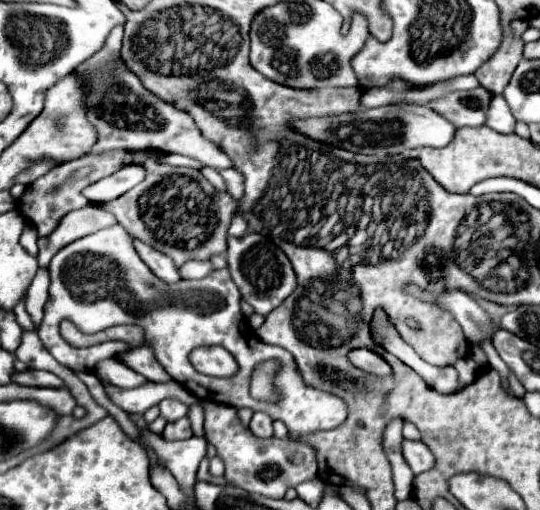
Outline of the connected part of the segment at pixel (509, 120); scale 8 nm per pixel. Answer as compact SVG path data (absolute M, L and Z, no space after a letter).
M495 96L491 100L491 108L489 108L489 114L487 114L487 126L493 128L495 132L501 132L501 134L513 134L515 124L517 124L517 120L511 114L505 98Z

